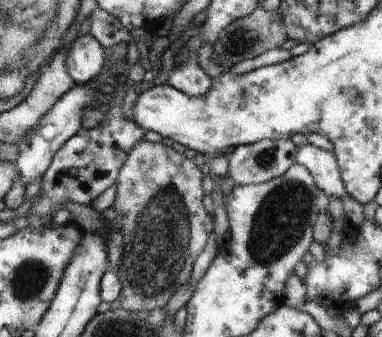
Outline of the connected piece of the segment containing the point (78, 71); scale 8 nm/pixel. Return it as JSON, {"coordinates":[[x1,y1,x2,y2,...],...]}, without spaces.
{"coordinates":[[91,34,78,36,67,52,67,72,75,84,87,83,103,72,105,48]]}

